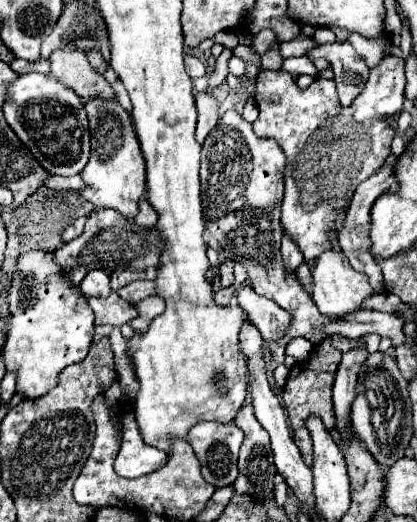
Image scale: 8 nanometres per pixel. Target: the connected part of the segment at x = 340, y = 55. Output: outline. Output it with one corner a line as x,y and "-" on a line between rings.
327,43
319,45
309,53
309,59
325,57
329,59
333,71
335,71
335,83
341,97
341,105
347,107
365,87
369,77
369,67
365,65
363,57
357,55
357,51
351,47
351,43

